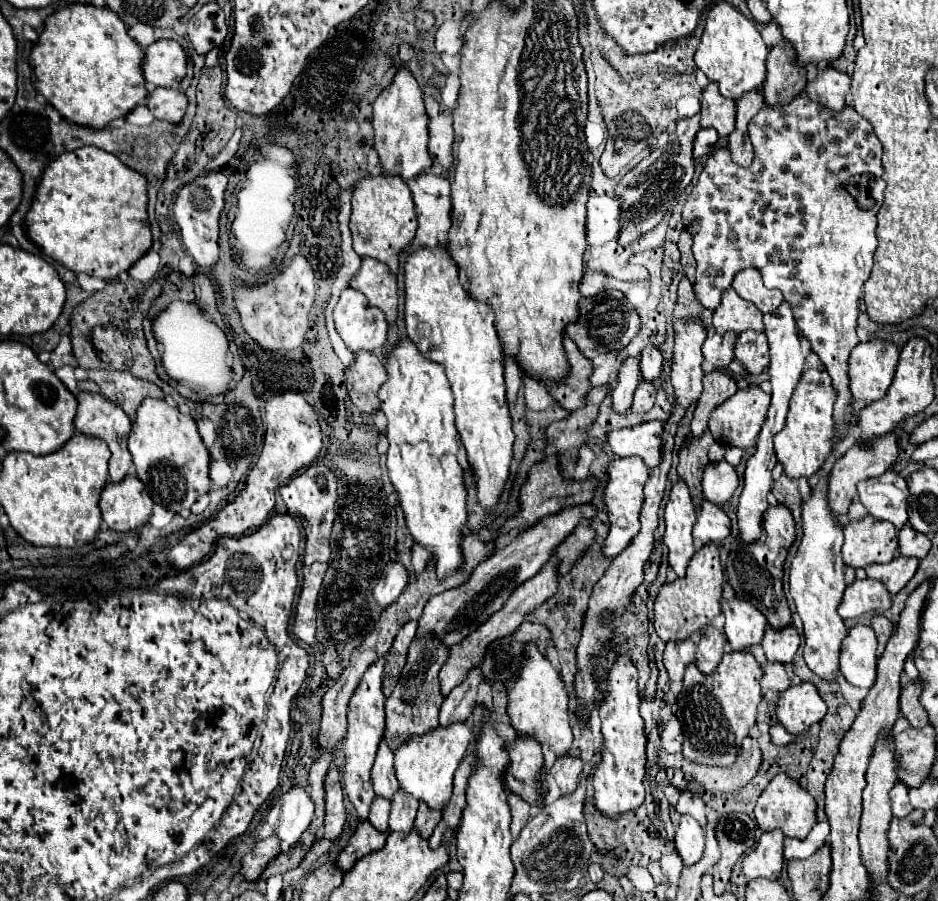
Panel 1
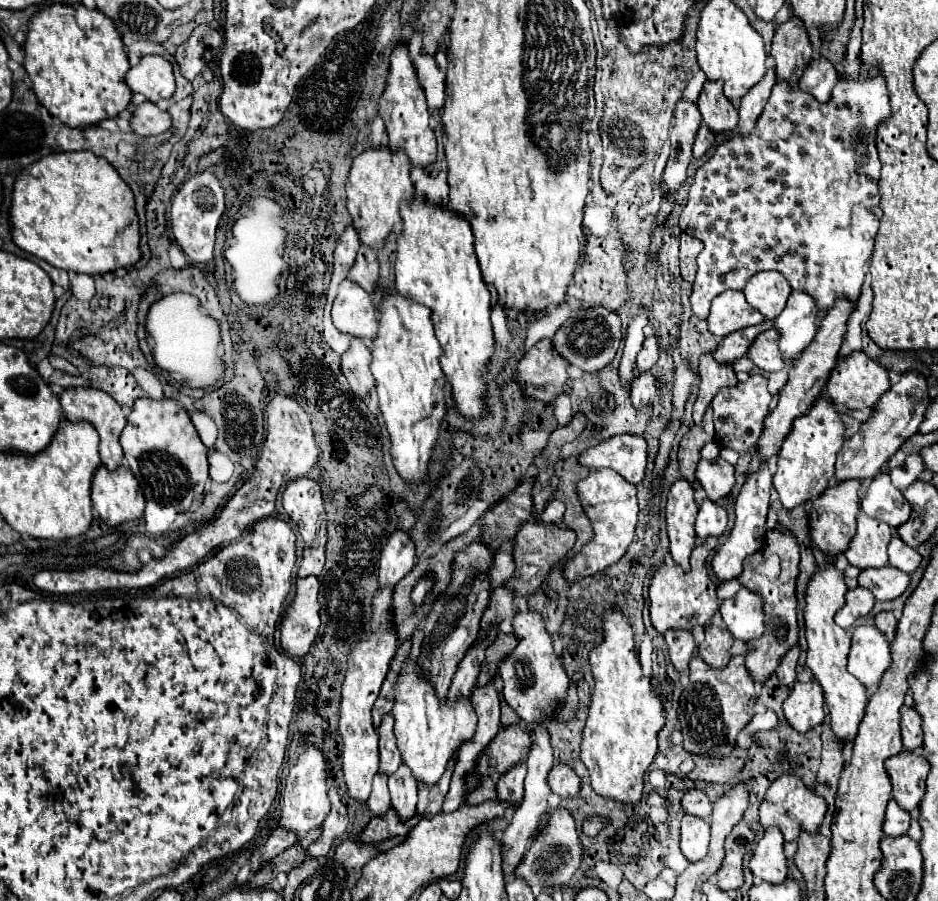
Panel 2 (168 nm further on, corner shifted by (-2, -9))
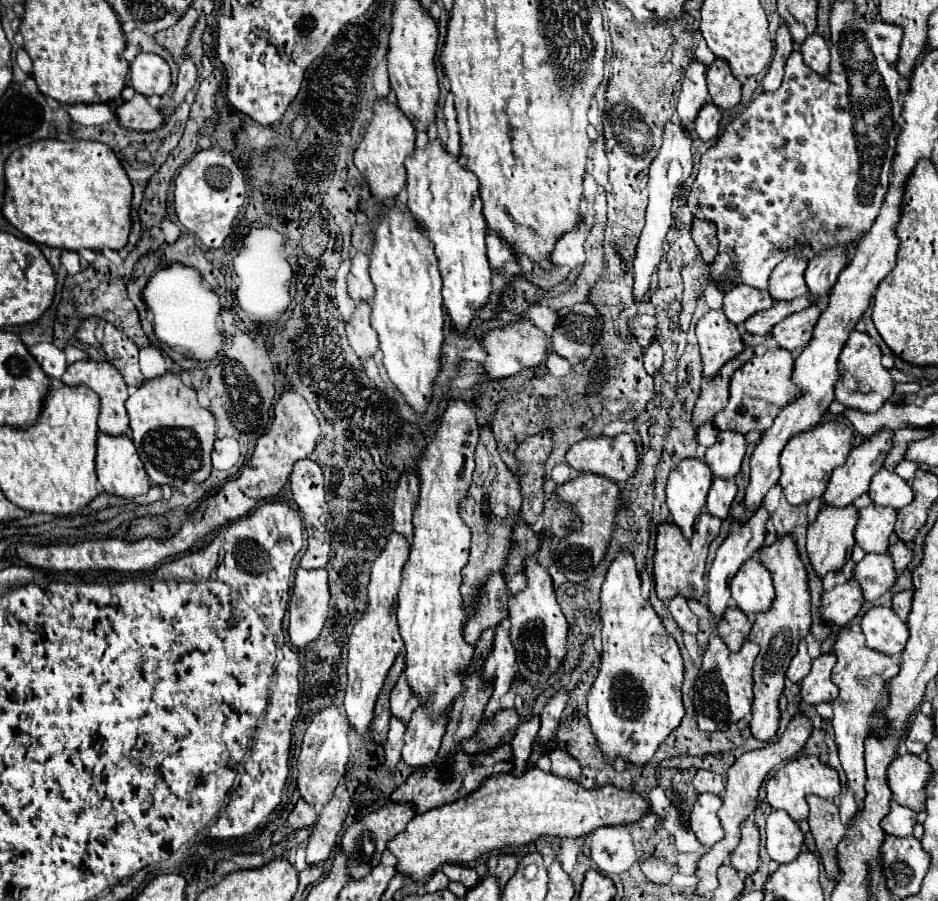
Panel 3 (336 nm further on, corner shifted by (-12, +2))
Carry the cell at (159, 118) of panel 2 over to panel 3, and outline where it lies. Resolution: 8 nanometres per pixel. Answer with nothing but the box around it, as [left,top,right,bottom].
[115,94,163,130]

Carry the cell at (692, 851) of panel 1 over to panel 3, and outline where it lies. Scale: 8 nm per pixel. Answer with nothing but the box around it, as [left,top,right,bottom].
[691,794,725,846]

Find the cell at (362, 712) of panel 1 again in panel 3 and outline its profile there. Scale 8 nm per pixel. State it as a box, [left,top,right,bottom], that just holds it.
[343,532,411,736]

